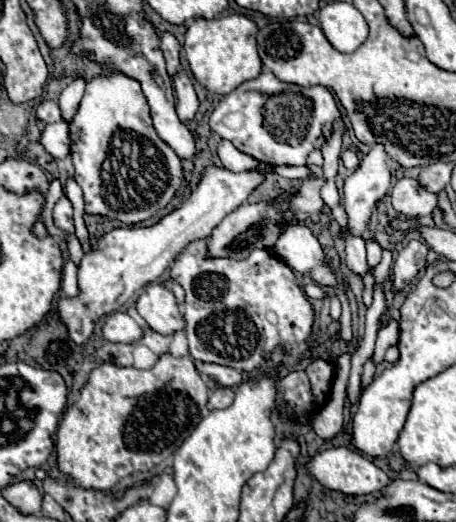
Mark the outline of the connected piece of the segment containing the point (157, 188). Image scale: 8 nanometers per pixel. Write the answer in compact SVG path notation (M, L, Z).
M118 70L100 74L86 84L80 108L70 122L70 156L76 170L74 180L84 192L86 212L106 216L128 226L140 224L166 208L184 180L180 158L176 152L172 152L172 148L168 148L168 144L160 140L152 126L150 108L140 90L140 82Z

